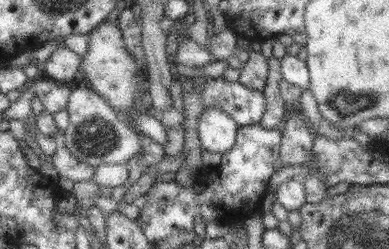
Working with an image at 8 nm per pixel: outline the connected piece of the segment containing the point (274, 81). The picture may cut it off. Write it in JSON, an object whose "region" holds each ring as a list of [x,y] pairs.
{"region":[[[269,58],[268,76],[264,88],[262,89],[265,96],[266,108],[261,116],[259,125],[265,129],[275,129],[279,121],[283,119],[285,113],[285,102],[279,95],[278,85],[282,75],[280,72],[280,58]]]}

